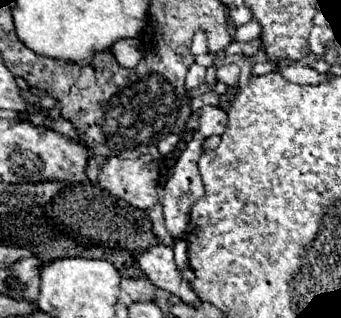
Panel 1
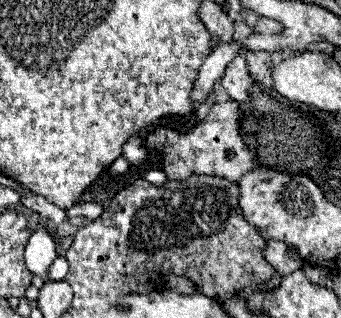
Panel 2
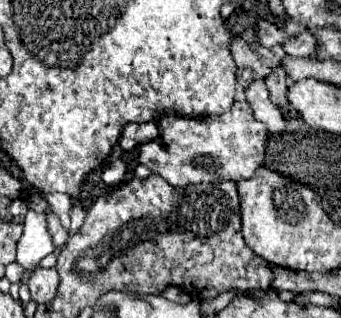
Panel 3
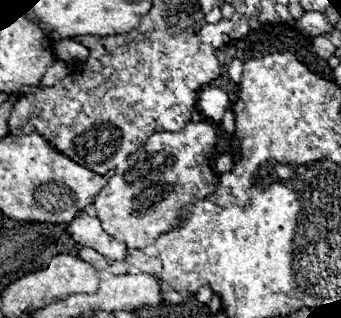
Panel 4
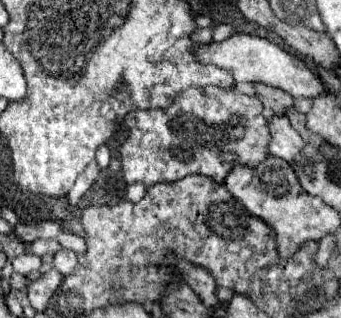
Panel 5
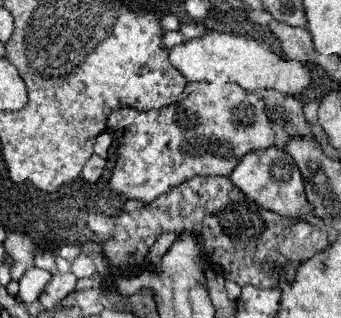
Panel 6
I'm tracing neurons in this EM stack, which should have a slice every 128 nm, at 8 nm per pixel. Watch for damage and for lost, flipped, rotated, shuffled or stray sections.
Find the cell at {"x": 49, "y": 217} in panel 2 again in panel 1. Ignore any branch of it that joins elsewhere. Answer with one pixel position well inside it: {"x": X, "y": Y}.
{"x": 304, "y": 75}

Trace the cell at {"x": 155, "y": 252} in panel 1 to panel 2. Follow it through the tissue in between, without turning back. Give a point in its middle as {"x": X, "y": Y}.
{"x": 238, "y": 81}

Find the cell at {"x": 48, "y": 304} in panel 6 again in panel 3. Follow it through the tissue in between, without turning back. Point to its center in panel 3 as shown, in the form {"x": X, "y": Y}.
{"x": 43, "y": 283}

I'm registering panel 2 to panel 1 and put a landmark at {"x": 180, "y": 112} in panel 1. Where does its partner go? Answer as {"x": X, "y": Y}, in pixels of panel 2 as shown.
{"x": 144, "y": 199}

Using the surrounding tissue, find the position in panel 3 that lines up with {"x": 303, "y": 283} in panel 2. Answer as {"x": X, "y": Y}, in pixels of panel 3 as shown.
{"x": 290, "y": 295}

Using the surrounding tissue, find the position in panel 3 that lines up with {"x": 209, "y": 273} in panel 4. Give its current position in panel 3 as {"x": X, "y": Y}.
{"x": 207, "y": 39}

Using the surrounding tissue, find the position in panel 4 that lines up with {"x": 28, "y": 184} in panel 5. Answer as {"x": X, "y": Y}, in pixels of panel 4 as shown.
{"x": 282, "y": 55}

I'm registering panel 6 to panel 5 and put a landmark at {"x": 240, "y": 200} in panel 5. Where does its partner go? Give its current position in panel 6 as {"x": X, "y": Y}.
{"x": 246, "y": 197}

